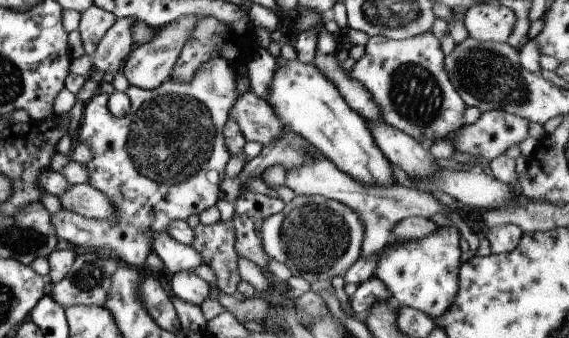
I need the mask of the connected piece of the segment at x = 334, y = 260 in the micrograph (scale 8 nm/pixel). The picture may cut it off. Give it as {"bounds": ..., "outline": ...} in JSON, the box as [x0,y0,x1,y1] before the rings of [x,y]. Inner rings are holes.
{"bounds":[261,195,365,283],"outline":[[[320,195],[297,196],[284,210],[267,217],[261,225],[263,249],[267,256],[285,263],[292,275],[304,276],[307,283],[331,281],[361,257],[365,225],[355,211],[340,201]]]}

